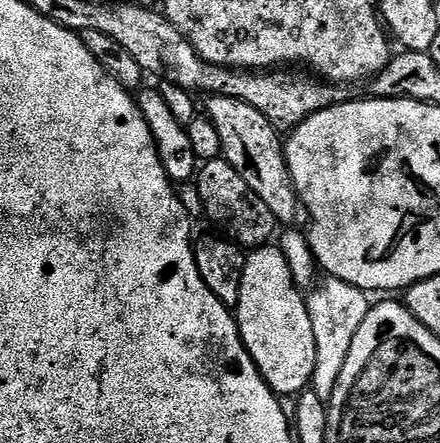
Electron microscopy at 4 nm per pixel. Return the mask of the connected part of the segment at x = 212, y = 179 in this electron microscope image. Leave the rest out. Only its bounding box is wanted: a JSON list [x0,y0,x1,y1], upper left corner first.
[197,158,280,250]

